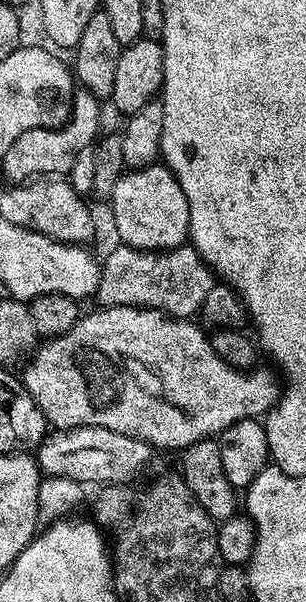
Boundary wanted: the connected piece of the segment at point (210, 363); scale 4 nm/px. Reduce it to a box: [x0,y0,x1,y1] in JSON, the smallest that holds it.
[22,304,282,450]

